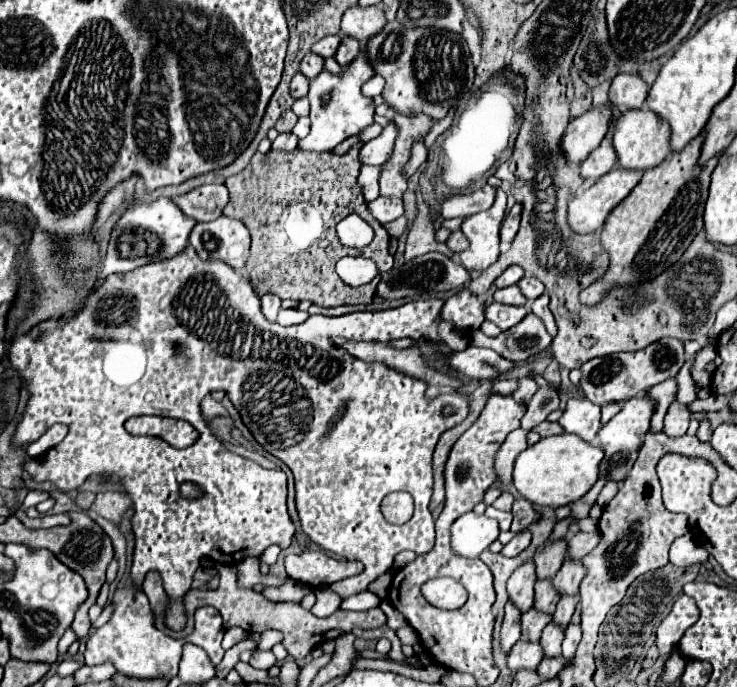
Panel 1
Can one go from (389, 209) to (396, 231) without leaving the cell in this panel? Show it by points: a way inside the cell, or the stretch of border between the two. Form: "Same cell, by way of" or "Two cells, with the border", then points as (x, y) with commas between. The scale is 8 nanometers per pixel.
Two cells, with the border (384, 226), (385, 224), (390, 223), (398, 219), (399, 217), (404, 216)

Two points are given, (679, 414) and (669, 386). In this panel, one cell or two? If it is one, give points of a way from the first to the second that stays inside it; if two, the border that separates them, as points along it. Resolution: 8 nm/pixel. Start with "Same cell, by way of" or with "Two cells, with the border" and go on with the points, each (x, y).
Two cells, with the border (662, 431), (664, 427), (663, 422), (667, 414), (667, 411), (670, 405), (676, 401)

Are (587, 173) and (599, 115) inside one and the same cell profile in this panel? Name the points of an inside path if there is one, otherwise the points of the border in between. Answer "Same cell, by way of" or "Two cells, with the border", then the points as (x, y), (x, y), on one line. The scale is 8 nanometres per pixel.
Two cells, with the border (578, 168), (587, 159), (587, 156), (600, 146), (600, 143), (602, 143), (607, 135)

